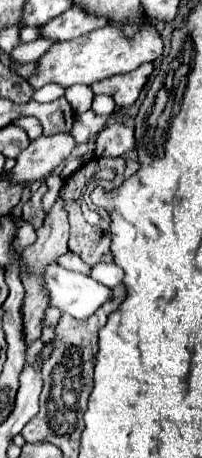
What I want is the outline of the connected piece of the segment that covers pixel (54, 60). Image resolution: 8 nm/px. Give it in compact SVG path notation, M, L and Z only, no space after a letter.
M150 24L142 26L142 34L138 34L134 42L126 42L126 38L118 34L118 30L110 30L108 26L104 26L100 30L84 34L82 38L76 38L74 42L54 44L42 58L36 60L36 74L28 78L28 84L32 86L32 90L38 90L50 82L60 84L62 88L68 88L72 84L92 86L94 82L116 74L126 74L144 62L156 60L162 54L162 48L162 40Z

